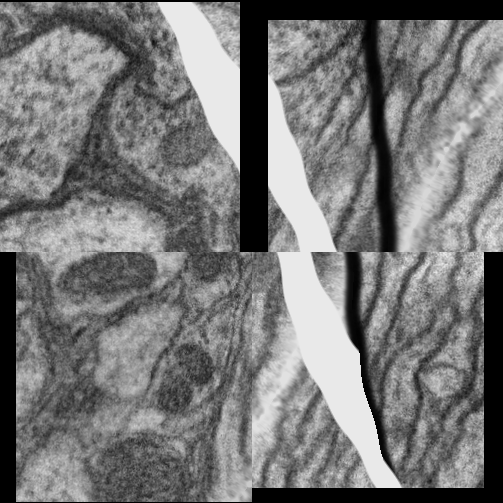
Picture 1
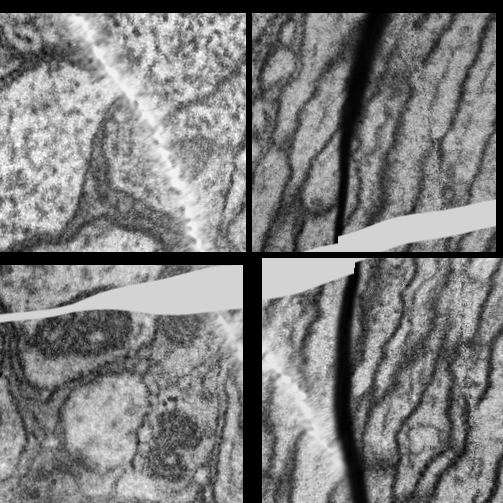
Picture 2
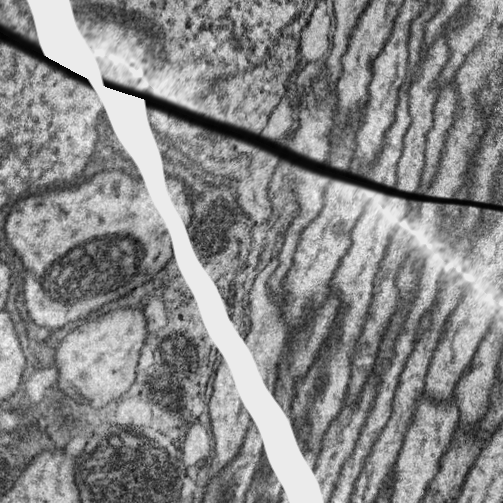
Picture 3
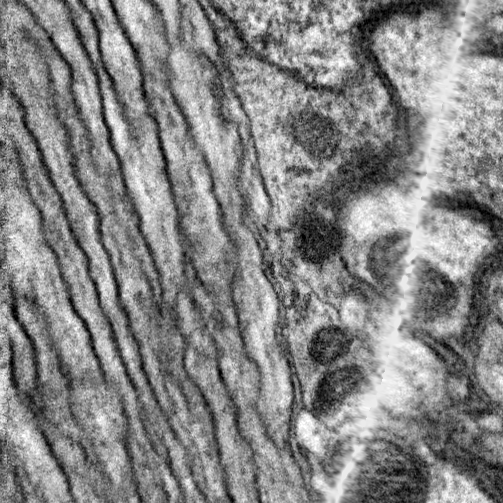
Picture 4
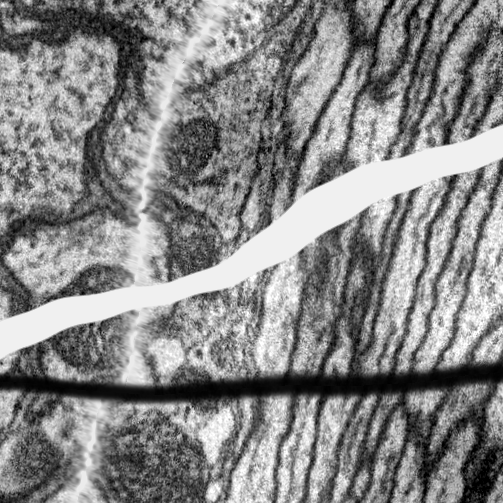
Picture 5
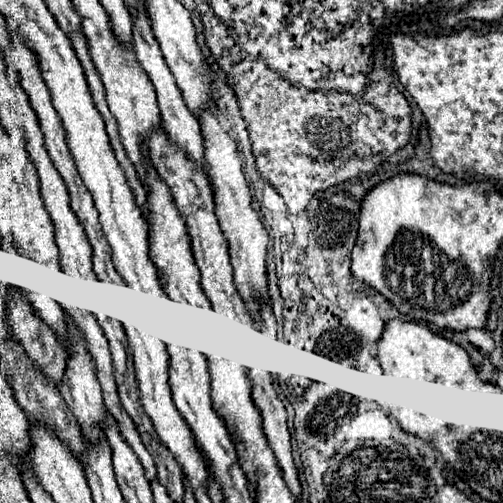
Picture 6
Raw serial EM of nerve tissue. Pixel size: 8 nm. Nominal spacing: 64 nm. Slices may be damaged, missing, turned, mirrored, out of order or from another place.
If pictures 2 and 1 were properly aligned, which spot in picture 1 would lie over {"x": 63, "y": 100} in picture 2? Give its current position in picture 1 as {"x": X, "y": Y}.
{"x": 70, "y": 68}

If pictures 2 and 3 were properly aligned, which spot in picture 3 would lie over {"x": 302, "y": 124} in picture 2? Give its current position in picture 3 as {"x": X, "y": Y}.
{"x": 336, "y": 102}

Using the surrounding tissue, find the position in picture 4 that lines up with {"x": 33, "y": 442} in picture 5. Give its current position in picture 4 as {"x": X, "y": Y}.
{"x": 488, "y": 435}

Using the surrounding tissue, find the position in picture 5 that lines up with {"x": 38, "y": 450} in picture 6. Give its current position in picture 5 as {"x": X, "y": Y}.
{"x": 484, "y": 410}

